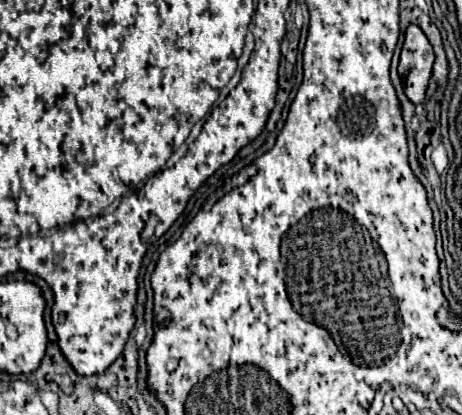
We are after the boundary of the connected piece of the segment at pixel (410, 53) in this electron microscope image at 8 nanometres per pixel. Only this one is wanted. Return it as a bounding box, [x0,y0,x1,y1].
[398,26,434,104]

